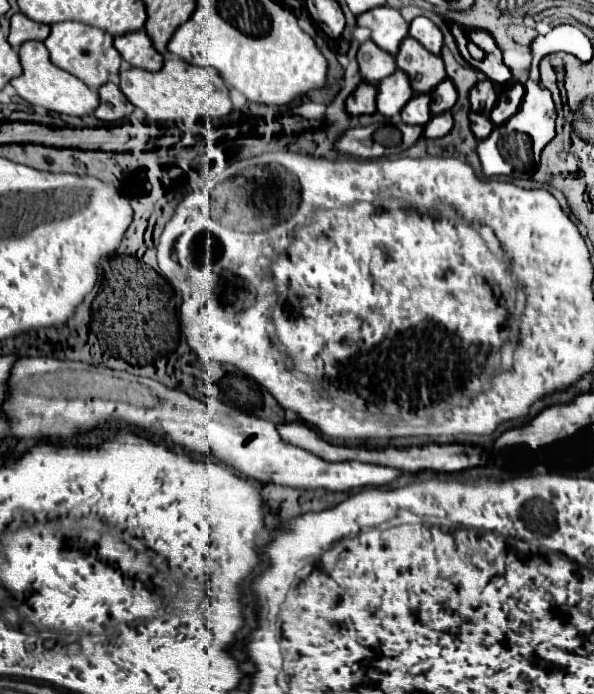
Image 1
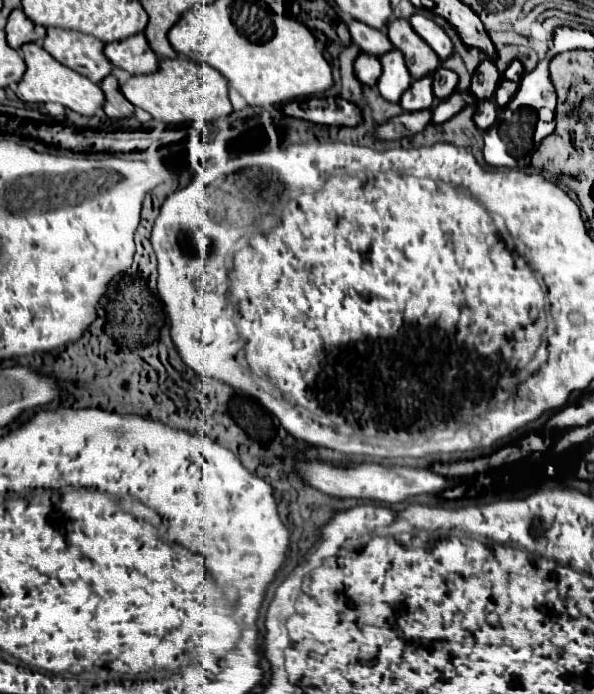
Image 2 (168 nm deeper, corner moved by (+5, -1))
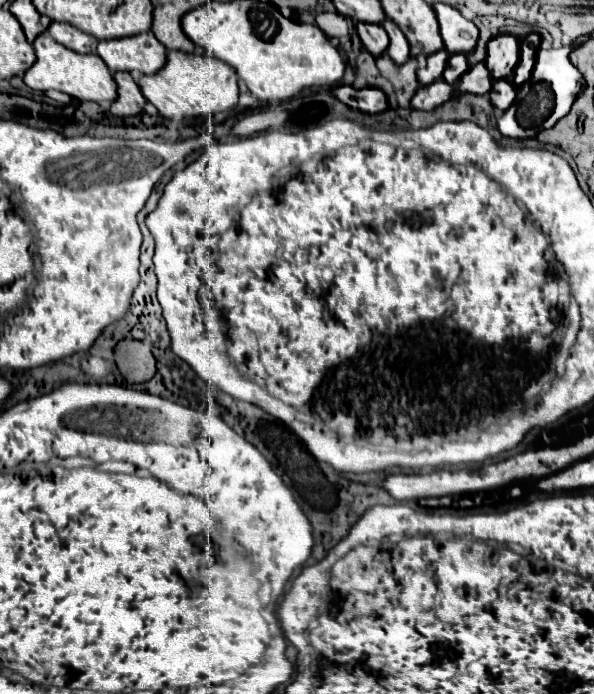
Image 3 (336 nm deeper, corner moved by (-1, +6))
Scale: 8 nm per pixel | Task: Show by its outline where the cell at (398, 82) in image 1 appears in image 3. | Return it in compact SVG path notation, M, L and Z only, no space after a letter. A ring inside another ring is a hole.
M386 18L386 22L384 22L384 30L388 32L388 36L390 36L390 46L388 46L388 56L394 60L394 64L396 66L404 66L406 62L408 62L408 58L410 58L410 44L408 44L408 40L406 40L406 36L402 34L402 30L392 22L392 20L388 20Z

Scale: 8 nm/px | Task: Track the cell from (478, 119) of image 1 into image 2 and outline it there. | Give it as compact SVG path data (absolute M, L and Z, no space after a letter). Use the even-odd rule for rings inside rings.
M478 101L476 103L476 115L474 115L474 123L480 127L480 129L488 129L492 127L492 123L496 121L498 117L498 105L492 103L492 101Z

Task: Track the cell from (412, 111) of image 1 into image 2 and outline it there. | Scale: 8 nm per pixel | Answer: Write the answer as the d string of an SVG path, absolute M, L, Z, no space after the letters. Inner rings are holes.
M426 75L422 79L416 79L410 89L404 91L400 105L404 111L420 111L420 109L430 109L434 103L434 93L432 93L432 75Z

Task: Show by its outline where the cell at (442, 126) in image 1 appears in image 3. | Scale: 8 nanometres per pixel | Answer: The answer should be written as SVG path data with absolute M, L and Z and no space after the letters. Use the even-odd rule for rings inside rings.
M484 62L474 64L460 80L458 80L458 88L454 90L454 96L468 92L468 94L488 94L492 86L492 78L488 76L488 70L484 68Z

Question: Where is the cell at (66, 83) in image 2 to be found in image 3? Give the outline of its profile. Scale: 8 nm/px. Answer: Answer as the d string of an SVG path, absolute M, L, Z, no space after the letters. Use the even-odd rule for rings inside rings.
M42 32L34 42L34 52L36 52L36 62L28 72L24 74L24 84L32 90L58 90L64 92L76 100L88 100L88 102L104 102L106 94L116 94L116 82L112 78L112 72L108 66L96 56L96 54L76 54L62 44L58 44L48 32Z

